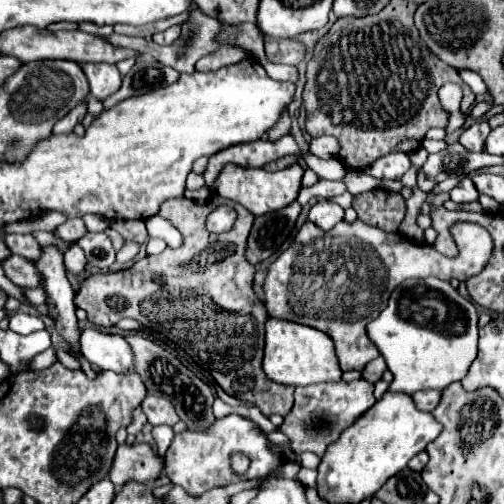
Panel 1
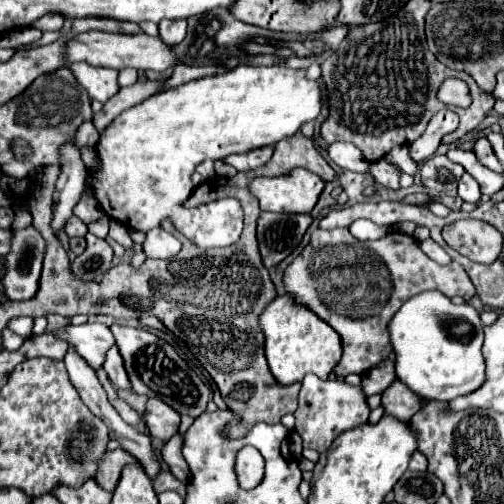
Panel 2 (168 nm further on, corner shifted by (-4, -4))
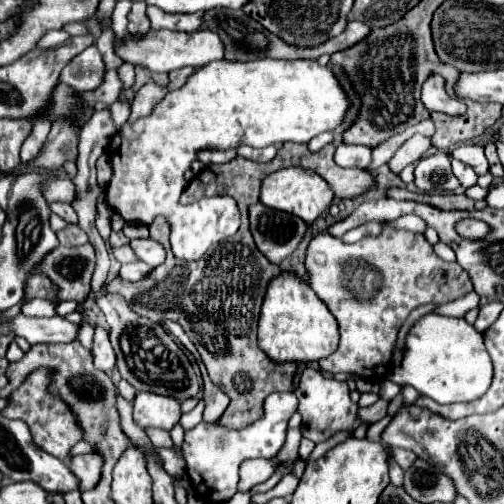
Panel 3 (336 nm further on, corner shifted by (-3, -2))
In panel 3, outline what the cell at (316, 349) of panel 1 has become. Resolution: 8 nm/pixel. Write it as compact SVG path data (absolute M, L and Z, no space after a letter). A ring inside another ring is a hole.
M280 274L268 284L258 322L258 346L270 356L270 360L278 364L318 362L334 354L338 340L340 332L334 316L322 300L310 292L310 286L302 278L296 278L294 274Z

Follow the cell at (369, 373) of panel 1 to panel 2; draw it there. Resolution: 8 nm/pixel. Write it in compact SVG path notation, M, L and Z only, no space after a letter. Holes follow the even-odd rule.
M383 360L381 364L377 364L375 368L371 368L367 374L363 374L363 382L361 388L365 392L365 396L371 394L381 394L383 390L387 390L389 384L393 384L397 380L395 376L395 366L391 360Z

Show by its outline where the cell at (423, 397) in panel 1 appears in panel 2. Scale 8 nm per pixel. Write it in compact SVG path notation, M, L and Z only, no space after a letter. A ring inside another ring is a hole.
M397 380L381 394L381 406L385 408L385 414L407 422L415 412L419 412L419 396L411 394L411 390Z

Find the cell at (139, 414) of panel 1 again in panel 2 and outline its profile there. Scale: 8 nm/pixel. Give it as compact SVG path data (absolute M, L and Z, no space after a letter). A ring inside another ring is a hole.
M117 390L117 394L119 394L119 398L123 398L123 400L125 400L125 402L127 402L131 408L135 408L139 414L143 414L147 398L143 398L143 396L135 394L133 390Z

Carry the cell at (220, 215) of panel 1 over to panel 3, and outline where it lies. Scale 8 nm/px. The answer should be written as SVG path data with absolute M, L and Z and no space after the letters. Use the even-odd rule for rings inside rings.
M262 58L262 60L252 60L252 62L226 62L226 60L214 60L202 68L198 68L182 88L174 90L174 92L168 92L156 106L154 110L144 116L144 118L138 118L136 122L126 122L122 126L122 130L118 130L108 146L108 156L110 156L110 164L112 164L112 180L108 182L106 186L106 202L110 208L114 208L126 222L140 222L140 224L146 224L150 226L154 222L154 218L158 216L164 216L170 224L170 244L172 244L172 252L182 258L182 260L198 260L202 258L210 246L216 246L220 242L224 242L226 238L234 236L240 228L240 212L238 212L238 206L236 206L236 200L230 198L230 196L222 196L222 198L214 198L214 200L198 200L198 202L192 202L192 204L180 204L180 194L184 192L186 188L186 178L184 178L184 172L190 168L190 164L196 160L198 152L204 150L204 148L210 148L210 150L228 150L228 148L238 148L242 144L246 146L252 146L252 148L262 148L262 146L270 146L270 144L284 144L286 140L298 140L298 142L310 142L310 138L314 138L316 134L320 132L326 132L326 130L334 130L340 122L342 122L342 116L348 108L348 100L340 88L340 84L336 82L332 70L328 66L320 66L316 60L272 60L272 58Z

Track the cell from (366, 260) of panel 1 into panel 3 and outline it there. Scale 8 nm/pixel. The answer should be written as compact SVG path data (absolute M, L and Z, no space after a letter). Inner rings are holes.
M384 224L384 230L378 238L366 238L356 244L346 244L340 238L320 232L308 246L304 266L310 276L310 288L328 306L340 326L338 350L320 360L320 368L332 374L356 374L372 382L386 376L398 330L416 306L426 302L444 304L474 290L468 272L456 262L442 262L422 234L394 230L388 224ZM352 258L366 262L368 278L374 270L372 282L350 282L350 276L358 278L352 274Z

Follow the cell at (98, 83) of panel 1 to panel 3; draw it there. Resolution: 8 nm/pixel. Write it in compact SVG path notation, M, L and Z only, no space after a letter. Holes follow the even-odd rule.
M88 46L64 66L60 80L76 88L78 92L92 92L94 88L98 88L98 84L102 84L104 72L106 64L102 60L102 54L96 46Z

